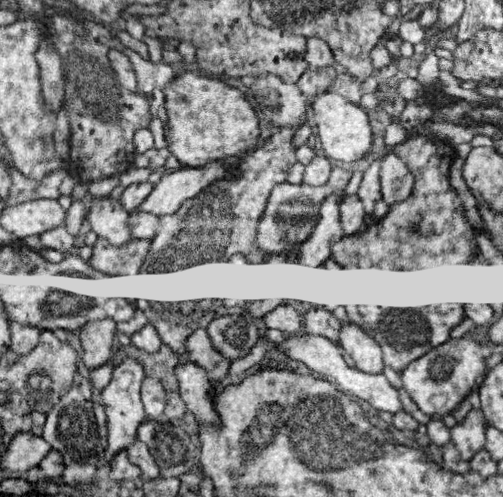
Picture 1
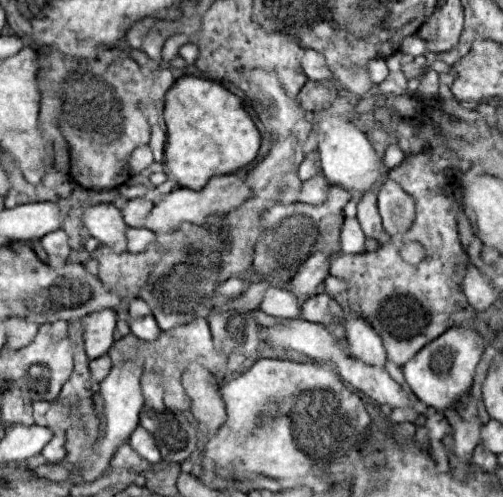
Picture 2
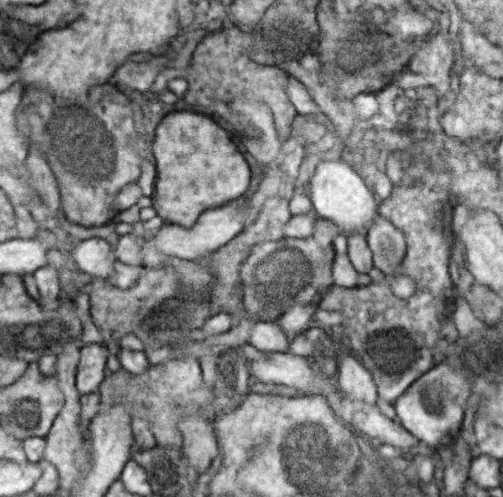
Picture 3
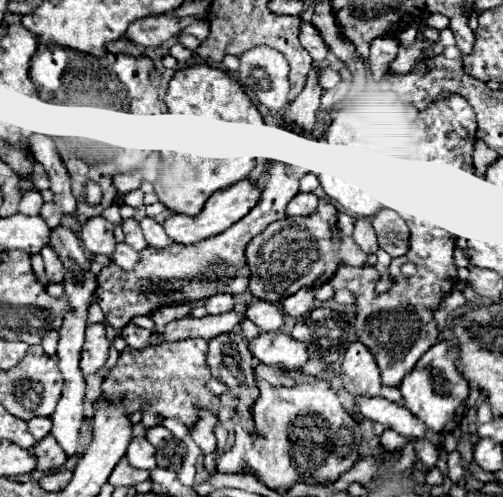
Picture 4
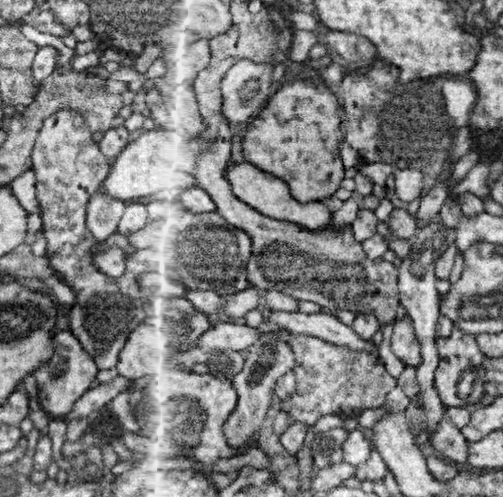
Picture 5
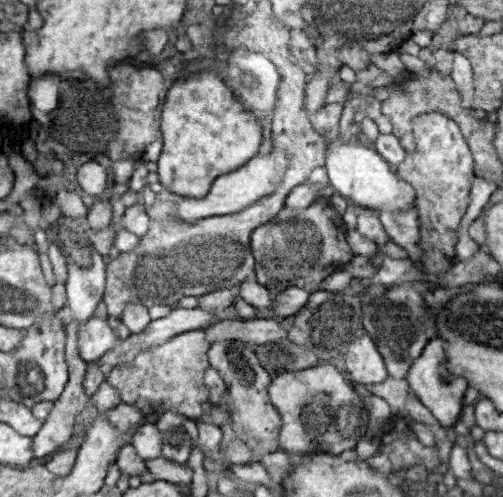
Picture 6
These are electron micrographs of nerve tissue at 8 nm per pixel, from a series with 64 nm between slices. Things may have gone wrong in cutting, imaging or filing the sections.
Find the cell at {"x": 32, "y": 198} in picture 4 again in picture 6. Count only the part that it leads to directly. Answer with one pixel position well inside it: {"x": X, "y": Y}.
{"x": 32, "y": 211}

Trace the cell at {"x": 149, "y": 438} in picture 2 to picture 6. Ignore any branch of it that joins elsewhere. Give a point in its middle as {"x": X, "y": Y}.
{"x": 149, "y": 442}

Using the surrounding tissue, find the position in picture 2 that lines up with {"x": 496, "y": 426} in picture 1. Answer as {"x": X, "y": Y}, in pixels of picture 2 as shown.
{"x": 496, "y": 418}

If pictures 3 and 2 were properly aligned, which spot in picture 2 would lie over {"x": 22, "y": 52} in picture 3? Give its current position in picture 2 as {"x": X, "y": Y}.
{"x": 33, "y": 17}

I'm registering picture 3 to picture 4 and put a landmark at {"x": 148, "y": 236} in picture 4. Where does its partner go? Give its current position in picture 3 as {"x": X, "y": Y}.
{"x": 143, "y": 253}

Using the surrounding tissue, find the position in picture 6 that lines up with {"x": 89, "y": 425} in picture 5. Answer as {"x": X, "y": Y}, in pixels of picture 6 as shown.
{"x": 414, "y": 431}

